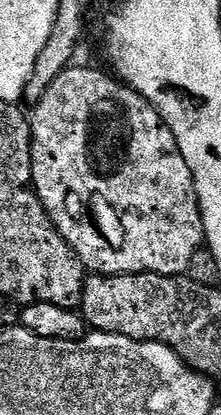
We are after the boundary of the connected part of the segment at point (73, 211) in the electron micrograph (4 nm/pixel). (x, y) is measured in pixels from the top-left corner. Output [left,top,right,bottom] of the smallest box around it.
[32,66,205,277]

